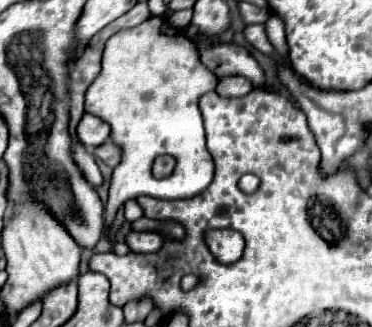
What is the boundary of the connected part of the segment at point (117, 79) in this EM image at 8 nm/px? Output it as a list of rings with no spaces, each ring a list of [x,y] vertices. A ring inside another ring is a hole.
[[[152,16],[134,28],[120,30],[106,42],[102,56],[102,72],[86,92],[86,112],[108,122],[112,128],[110,140],[114,140],[122,148],[122,162],[114,168],[110,198],[106,202],[106,236],[110,234],[110,226],[114,222],[118,208],[126,200],[132,200],[142,194],[166,200],[192,198],[200,194],[204,188],[208,188],[208,184],[212,182],[214,160],[206,148],[198,100],[202,94],[216,88],[218,78],[198,58],[200,56],[192,40],[170,28],[164,16]],[[160,154],[174,156],[178,160],[178,168],[174,168],[173,173],[167,178],[156,179],[152,176],[152,162]]]

